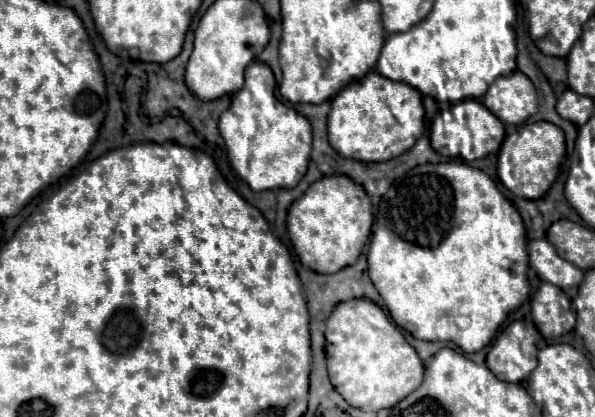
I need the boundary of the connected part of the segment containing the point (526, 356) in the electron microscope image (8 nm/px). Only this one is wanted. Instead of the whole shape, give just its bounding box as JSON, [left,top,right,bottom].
[486,320,540,382]

